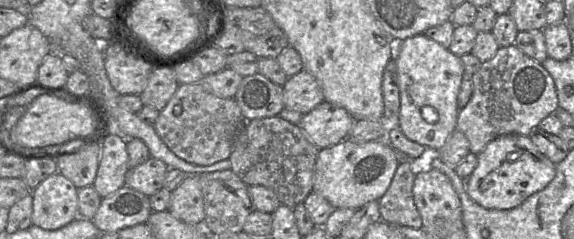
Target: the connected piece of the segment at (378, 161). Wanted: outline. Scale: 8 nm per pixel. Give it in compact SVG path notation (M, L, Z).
M344 139L336 145L318 150L313 191L324 197L335 209L358 209L370 201L379 201L387 191L399 163L399 153L382 140L355 143Z

